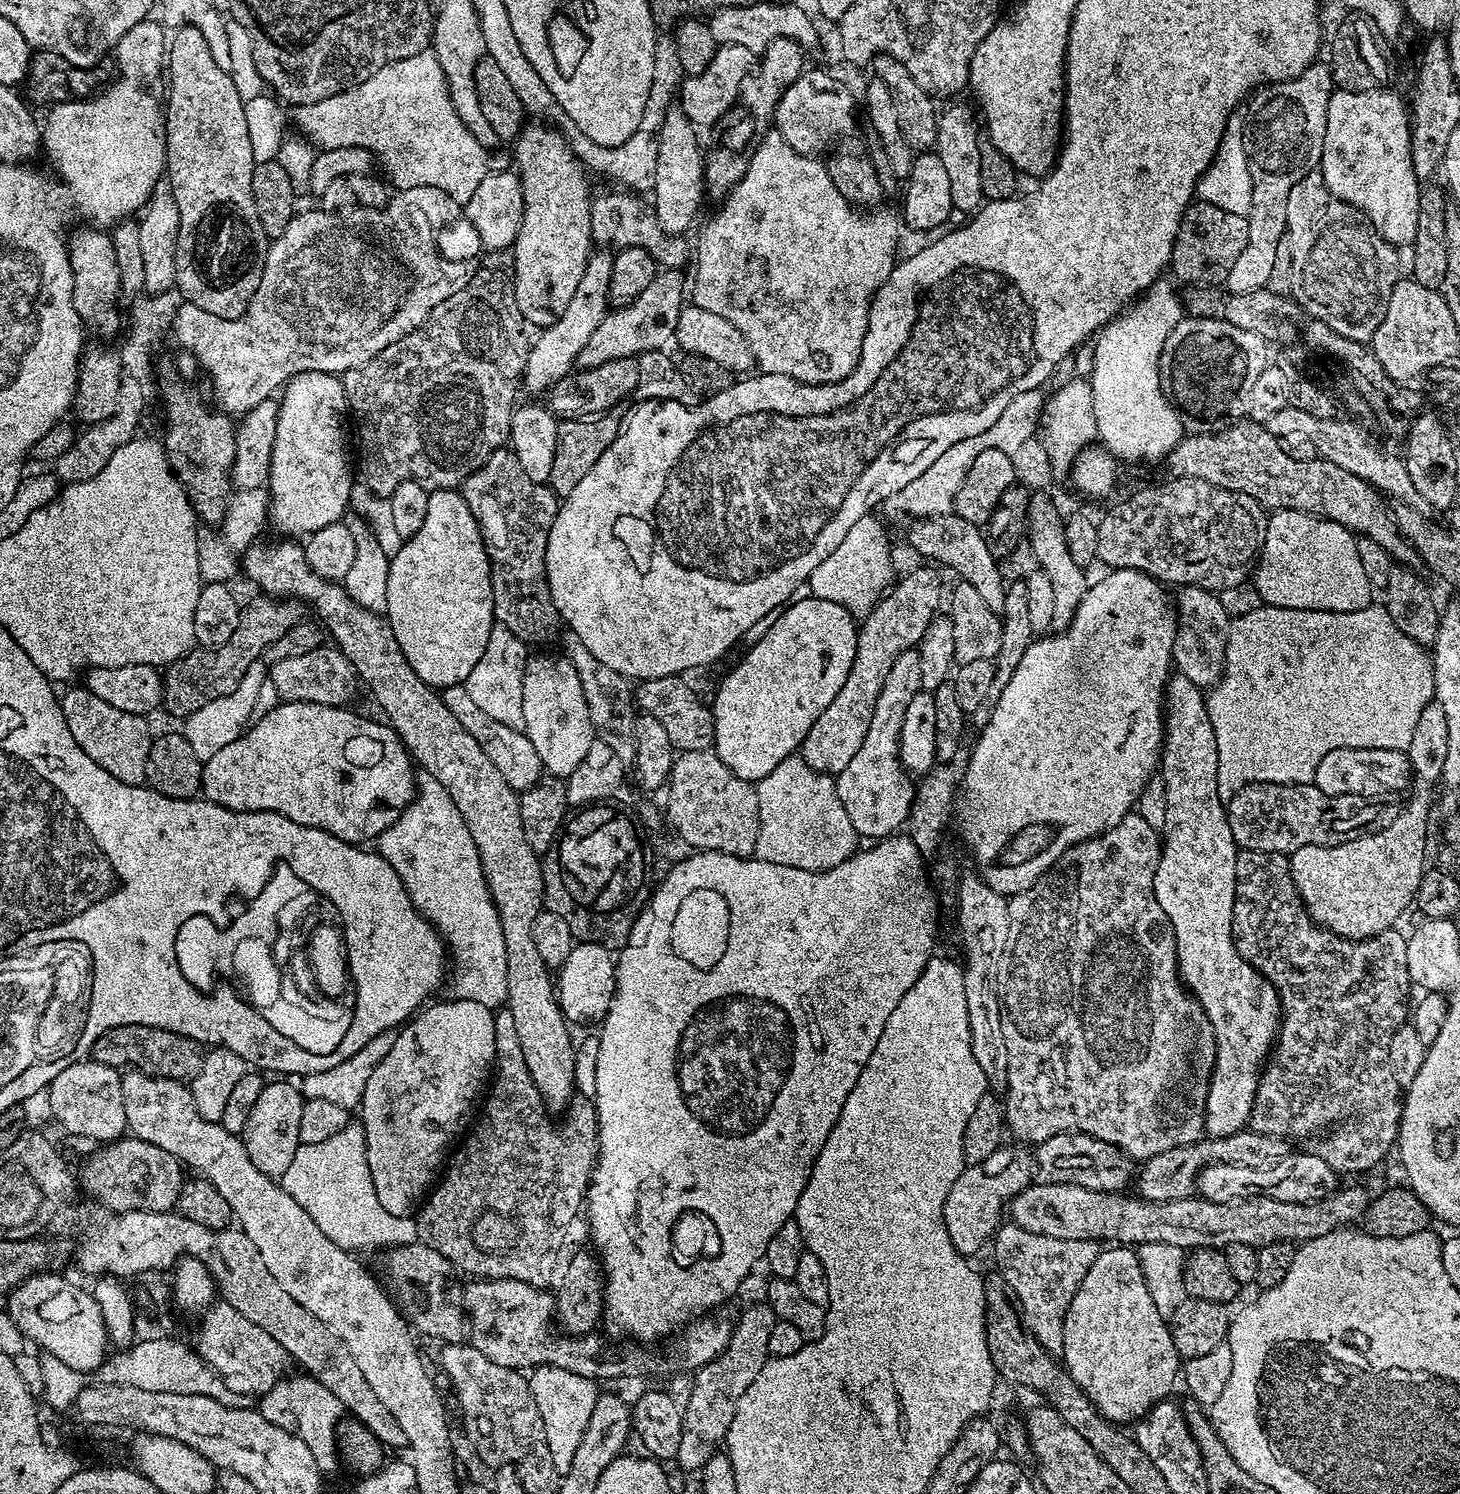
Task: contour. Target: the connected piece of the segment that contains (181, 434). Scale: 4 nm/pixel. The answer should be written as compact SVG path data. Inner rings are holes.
M183 388L177 394L172 405L171 424L162 446L164 454L170 458L181 479L185 480L193 511L206 521L221 519L230 492L232 483L227 477L231 452L230 427L230 420L225 413L210 410Z

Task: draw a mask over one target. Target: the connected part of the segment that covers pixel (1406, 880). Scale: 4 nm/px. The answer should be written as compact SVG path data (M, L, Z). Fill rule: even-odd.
M1396 812L1391 824L1373 830L1355 840L1307 844L1291 853L1292 877L1309 916L1321 928L1329 928L1350 940L1365 940L1393 927L1396 919L1413 903L1416 891L1426 871L1424 855L1428 852L1430 830L1424 827L1424 816L1402 816Z

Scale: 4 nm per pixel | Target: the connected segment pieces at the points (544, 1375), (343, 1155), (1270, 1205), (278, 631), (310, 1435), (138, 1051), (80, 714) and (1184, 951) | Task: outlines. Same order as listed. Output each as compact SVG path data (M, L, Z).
M551 1366L535 1369L531 1373L530 1383L532 1397L546 1426L546 1442L550 1446L550 1458L557 1473L566 1473L570 1470L570 1462L574 1462L574 1450L578 1450L578 1442L586 1430L586 1422L590 1422L590 1414L596 1405L597 1385L570 1370Z
M345 1126L322 1142L300 1144L283 1174L282 1186L291 1194L294 1202L298 1202L298 1206L305 1208L310 1218L318 1224L319 1230L338 1247L348 1244L348 1240L344 1240L344 1232L348 1232L352 1224L376 1224L376 1228L392 1228L396 1236L404 1236L404 1232L408 1232L408 1224L396 1224L396 1216L391 1216L380 1204L374 1208L360 1207L360 1204L356 1204L356 1208L352 1208L352 1204L344 1208L344 1204L336 1204L336 1192L344 1192L344 1196L356 1196L356 1200L360 1200L360 1196L376 1193L374 1186L368 1188L371 1178L370 1174L364 1176L367 1169L364 1129Z
M1034 1182L1016 1193L1009 1201L1008 1214L1011 1221L1020 1228L1031 1233L1046 1234L1047 1237L1062 1238L1063 1240L1114 1238L1115 1243L1124 1246L1139 1246L1150 1242L1160 1241L1174 1245L1181 1250L1195 1250L1207 1247L1218 1240L1219 1245L1227 1246L1232 1242L1242 1242L1261 1248L1266 1245L1281 1242L1303 1242L1313 1240L1340 1229L1349 1227L1363 1217L1371 1200L1371 1193L1362 1186L1337 1187L1320 1200L1304 1201L1302 1203L1282 1202L1263 1194L1256 1196L1233 1196L1229 1200L1207 1200L1201 1196L1191 1196L1184 1199L1168 1201L1148 1200L1138 1194L1126 1196L1124 1192L1102 1192L1096 1189L1084 1188L1070 1183L1043 1184Z
M256 594L253 600L244 600L238 614L238 626L234 626L234 634L230 634L227 642L211 653L212 660L204 664L204 676L200 676L199 651L193 650L179 660L173 660L170 664L172 673L165 675L162 680L163 696L162 704L169 708L174 715L186 718L193 710L205 703L206 698L215 698L235 693L241 687L240 679L244 671L257 659L261 659L264 647L273 644L290 626L305 619L306 604L301 599L277 598L271 595Z
M299 1375L290 1379L289 1382L277 1381L271 1391L263 1393L259 1397L258 1411L270 1422L274 1422L274 1426L292 1433L304 1442L314 1458L317 1469L326 1474L326 1472L334 1471L336 1464L338 1468L334 1424L333 1421L328 1421L326 1413L320 1412L324 1408L324 1403L329 1403L330 1397L328 1391L311 1376Z
M127 1024L106 1030L98 1039L91 1041L91 1059L117 1070L132 1069L147 1076L161 1076L167 1080L191 1081L204 1061L205 1049L193 1036L183 1036L165 1028Z
M86 686L70 689L61 695L61 708L64 721L71 736L83 752L102 770L127 785L143 785L145 783L146 755L152 741L152 733L147 720L141 713L119 710L99 698Z
M1177 671L1169 675L1168 683L1164 685L1162 711L1162 772L1164 768L1164 800L1168 805L1164 808L1160 861L1154 865L1154 890L1176 932L1176 963L1181 981L1196 997L1212 1023L1216 1039L1216 1064L1212 1067L1208 1082L1208 1108L1204 1126L1209 1137L1226 1136L1243 1129L1249 1123L1247 1120L1253 1119L1252 1107L1256 1101L1262 1065L1267 1061L1274 1044L1280 996L1276 993L1276 987L1236 949L1236 941L1232 938L1238 845L1232 837L1226 800L1218 782L1218 742L1205 693L1186 674Z

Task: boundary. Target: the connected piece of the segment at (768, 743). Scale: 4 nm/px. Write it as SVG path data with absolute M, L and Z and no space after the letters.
M809 596L809 600L789 603L771 621L773 624L765 630L764 637L729 670L716 692L716 701L711 701L714 751L744 780L759 782L774 766L793 755L803 745L810 726L818 722L822 710L826 710L838 690L842 690L846 674L850 674L856 653L857 617L838 600Z

